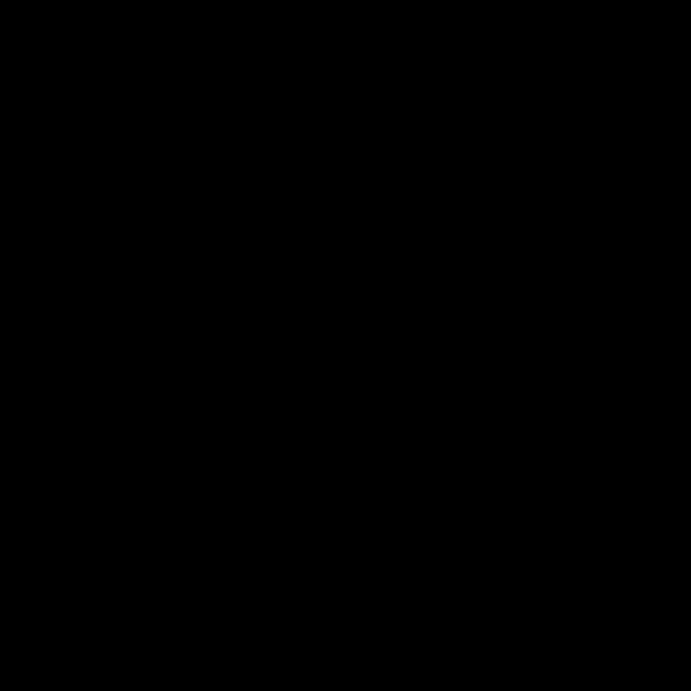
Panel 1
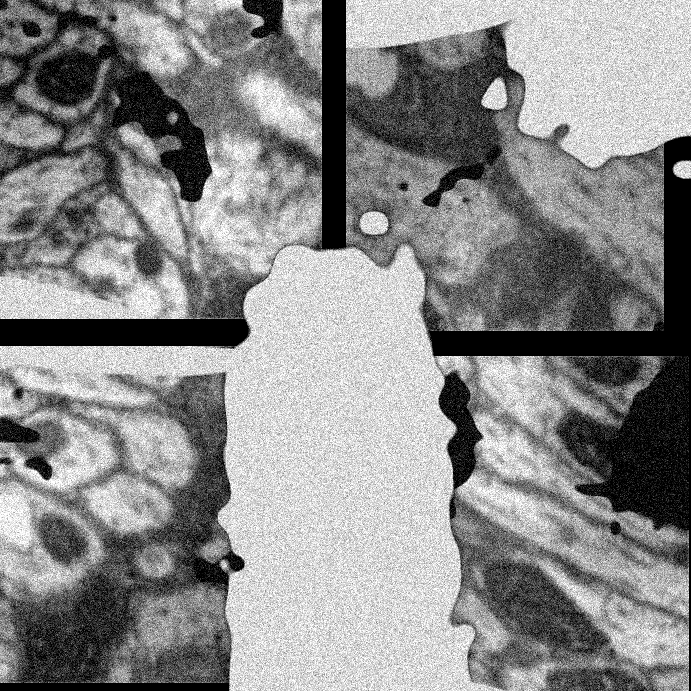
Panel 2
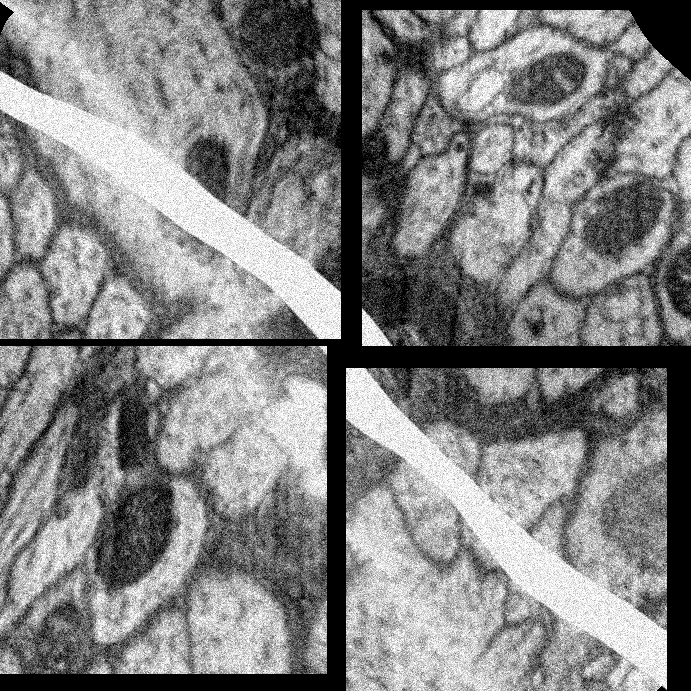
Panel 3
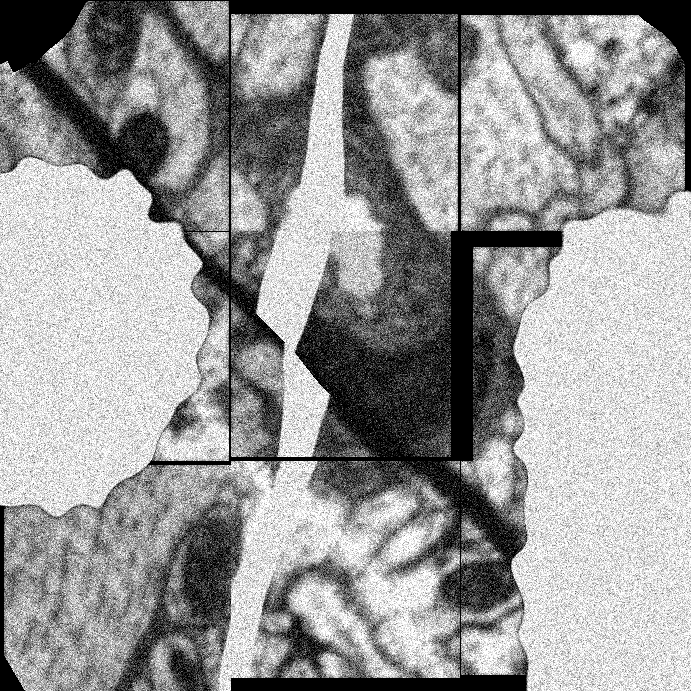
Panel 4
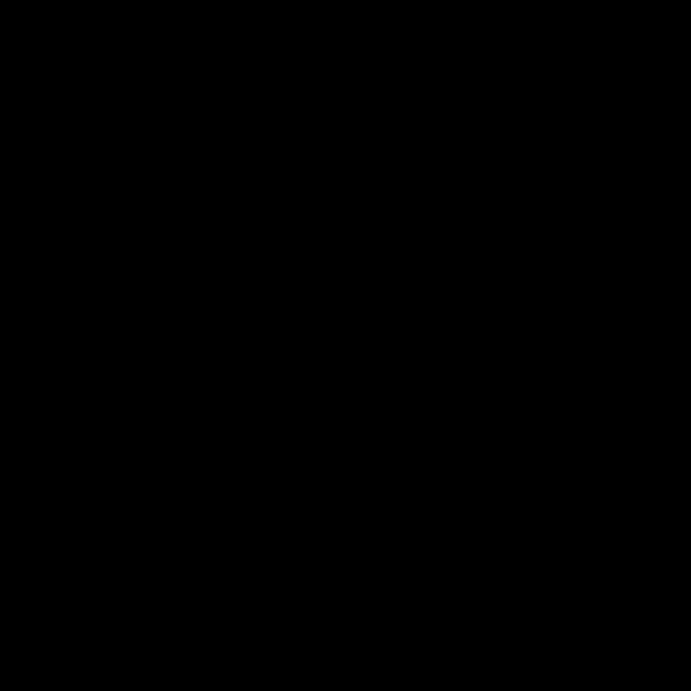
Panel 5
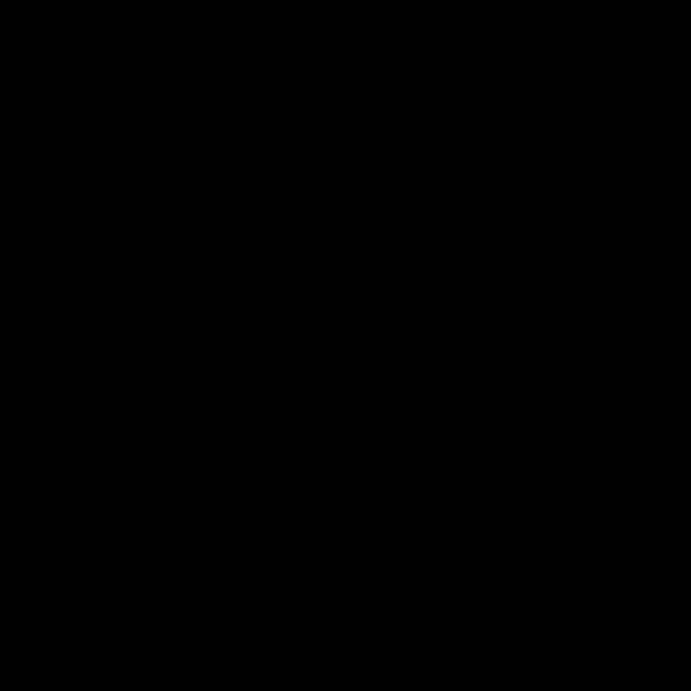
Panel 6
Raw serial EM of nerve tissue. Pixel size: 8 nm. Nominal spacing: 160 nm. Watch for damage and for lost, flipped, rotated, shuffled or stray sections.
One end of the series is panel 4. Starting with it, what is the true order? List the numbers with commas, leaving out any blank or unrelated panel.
4, 3, 2

